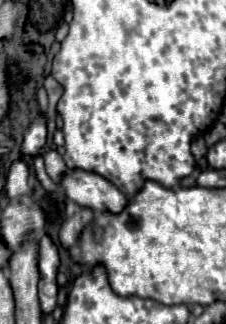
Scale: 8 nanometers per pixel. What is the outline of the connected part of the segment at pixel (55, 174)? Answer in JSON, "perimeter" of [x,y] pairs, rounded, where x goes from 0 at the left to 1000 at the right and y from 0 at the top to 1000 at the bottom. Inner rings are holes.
{"perimeter":[[[199,463],[190,475],[199,488],[199,519],[208,519],[208,537],[235,549],[235,562],[261,562],[270,543],[296,531],[296,512],[270,488],[270,475],[252,463]]]}

